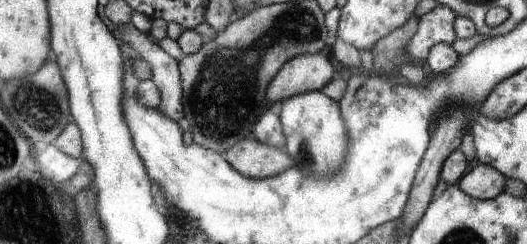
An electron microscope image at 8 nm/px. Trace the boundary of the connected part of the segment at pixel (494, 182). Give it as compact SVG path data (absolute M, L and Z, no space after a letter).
M478 163L468 169L459 184L463 193L476 198L488 200L500 196L506 187L506 176L493 165Z

